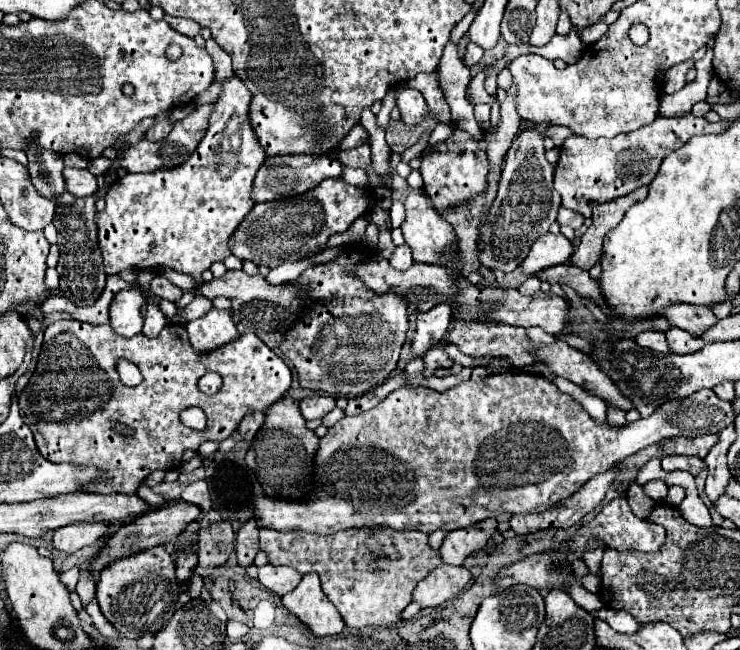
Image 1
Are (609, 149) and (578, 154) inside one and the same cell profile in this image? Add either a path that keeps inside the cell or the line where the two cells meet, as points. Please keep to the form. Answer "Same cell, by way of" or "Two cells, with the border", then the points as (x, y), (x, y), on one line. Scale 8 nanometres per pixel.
Same cell, by way of (593, 154)

